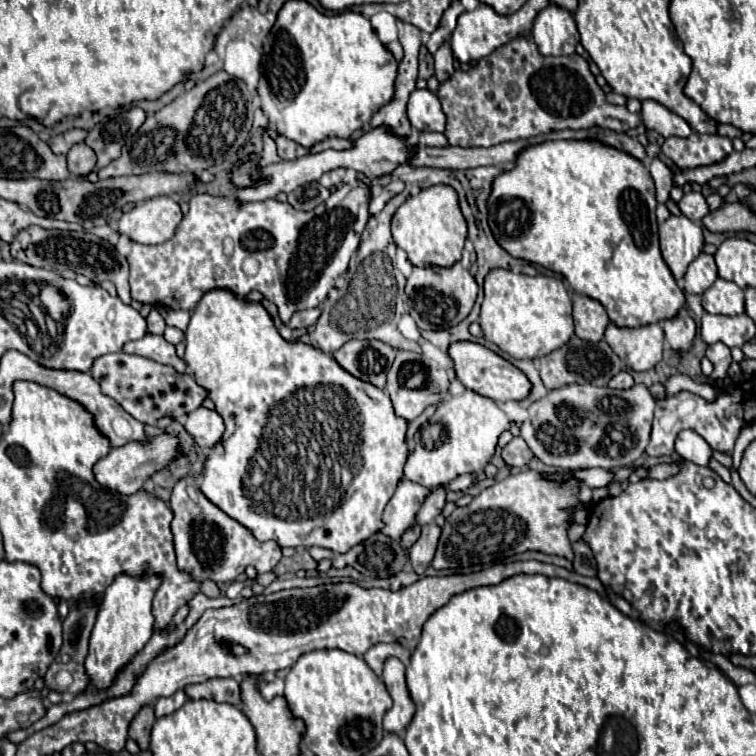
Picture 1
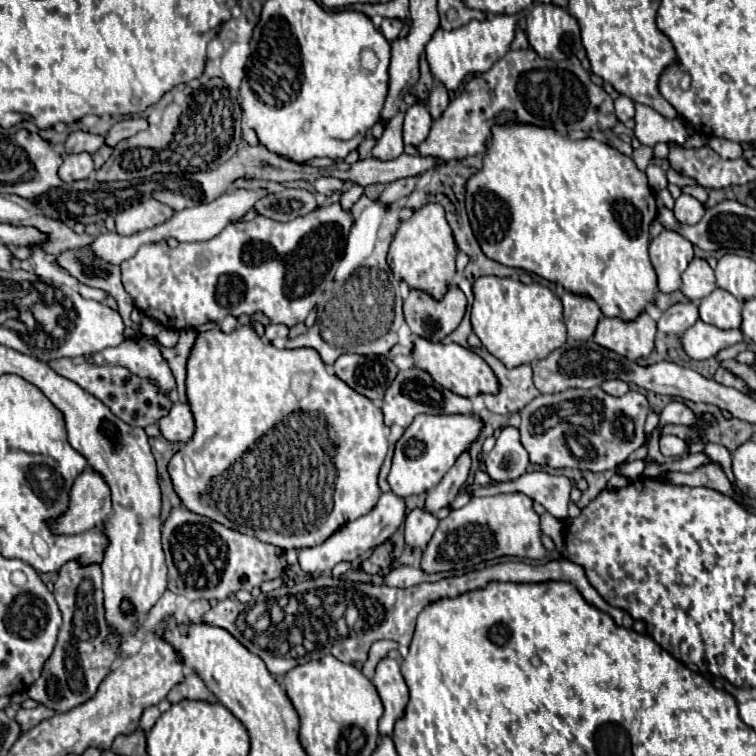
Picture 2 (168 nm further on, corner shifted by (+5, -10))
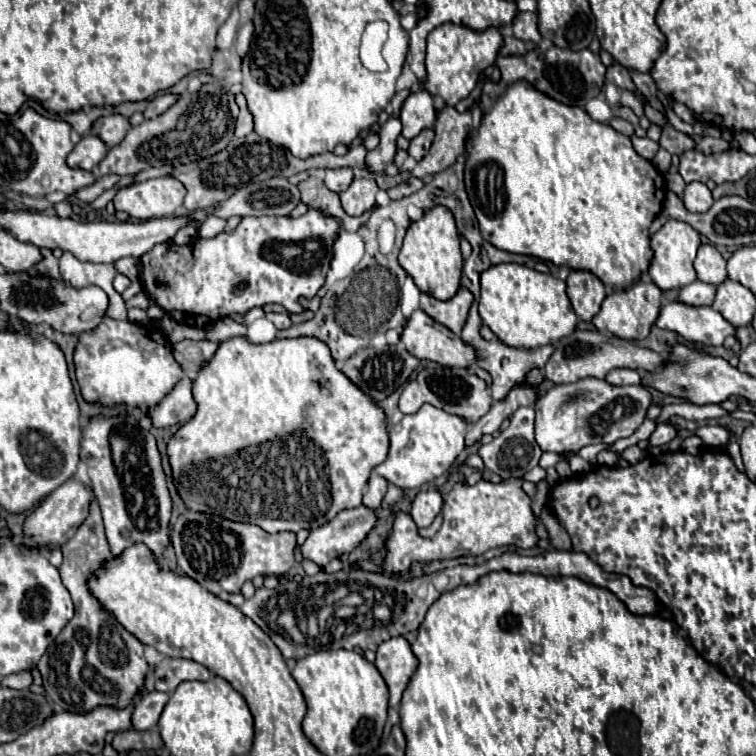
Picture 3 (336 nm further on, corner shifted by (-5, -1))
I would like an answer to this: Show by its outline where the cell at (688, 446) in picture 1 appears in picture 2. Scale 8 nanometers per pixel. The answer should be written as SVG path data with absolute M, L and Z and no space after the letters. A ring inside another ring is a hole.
M661 436L659 446L661 446L663 456L671 456L671 458L681 456L685 452L685 442L677 436Z

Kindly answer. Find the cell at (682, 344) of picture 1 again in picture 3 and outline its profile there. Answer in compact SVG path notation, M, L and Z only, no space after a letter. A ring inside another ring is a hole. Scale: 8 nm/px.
M691 283L687 287L681 289L677 301L691 305L691 307L709 307L713 303L715 297L715 285L707 285L707 283Z

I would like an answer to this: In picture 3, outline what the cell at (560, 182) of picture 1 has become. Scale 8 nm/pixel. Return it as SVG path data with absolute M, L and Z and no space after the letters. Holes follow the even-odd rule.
M517 81L501 93L493 109L487 111L481 119L481 127L477 137L473 137L473 143L467 145L467 161L465 161L465 187L467 195L471 199L471 205L475 209L479 229L483 239L487 239L491 245L497 249L509 251L509 253L519 253L519 255L531 255L543 261L551 261L557 267L567 267L567 269L581 269L581 271L591 271L597 275L609 289L613 291L623 291L635 285L643 273L649 271L649 265L653 261L653 249L649 243L649 227L653 219L659 215L663 199L665 199L665 177L651 165L651 161L643 159L631 145L631 139L625 137L623 133L617 133L613 127L603 125L593 121L583 109L571 109L569 105L559 105L559 101L551 101L549 97L543 97L543 93L535 93L527 81Z

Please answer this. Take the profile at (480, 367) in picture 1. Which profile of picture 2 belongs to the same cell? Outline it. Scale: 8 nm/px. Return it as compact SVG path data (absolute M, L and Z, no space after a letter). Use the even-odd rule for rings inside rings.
M415 338L413 342L413 360L419 370L425 370L431 374L431 378L441 384L443 388L459 394L459 396L475 396L479 392L489 392L495 394L499 388L499 382L493 374L493 370L487 366L487 362L477 356L475 352L459 346L459 344L441 344L441 342L431 342L427 338Z

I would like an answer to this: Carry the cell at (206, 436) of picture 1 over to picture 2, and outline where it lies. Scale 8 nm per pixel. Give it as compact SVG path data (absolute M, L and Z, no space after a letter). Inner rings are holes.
M175 402L169 410L169 414L165 418L157 420L157 426L161 430L161 434L171 440L171 442L179 442L185 444L193 432L195 432L195 424L193 424L193 414L189 410L187 404L183 402Z

